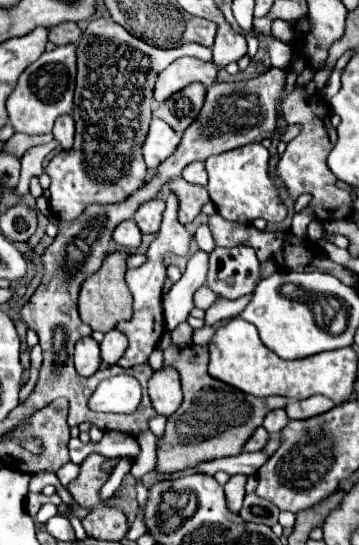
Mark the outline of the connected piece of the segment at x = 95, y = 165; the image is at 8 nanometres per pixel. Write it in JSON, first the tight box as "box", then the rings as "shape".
{"box":[45,19,213,221],"shape":[[[93,19],[83,33],[77,45],[77,87],[75,87],[75,145],[69,151],[55,155],[45,171],[51,177],[51,197],[49,207],[57,219],[73,221],[77,219],[87,205],[91,203],[119,203],[131,193],[135,193],[145,183],[145,161],[141,157],[141,145],[149,131],[151,121],[151,103],[153,103],[153,85],[157,73],[163,71],[169,63],[183,55],[193,55],[203,61],[213,61],[211,49],[195,43],[181,45],[177,49],[157,49],[133,35],[129,35],[121,25],[111,19]]]}

